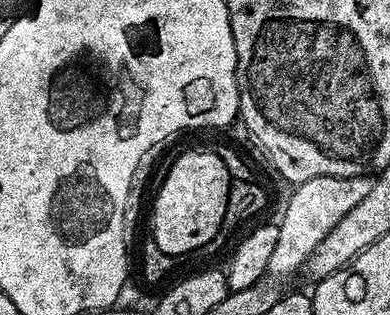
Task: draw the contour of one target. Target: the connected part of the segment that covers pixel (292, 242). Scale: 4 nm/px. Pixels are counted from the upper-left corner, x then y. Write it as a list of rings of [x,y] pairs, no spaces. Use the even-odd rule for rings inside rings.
[[[317,177],[308,179],[302,185],[297,186],[290,197],[290,202],[286,205],[286,214],[278,225],[278,242],[276,251],[270,260],[271,266],[282,265],[286,273],[294,273],[298,268],[305,266],[310,258],[314,256],[318,245],[328,234],[372,191],[374,177]]]

